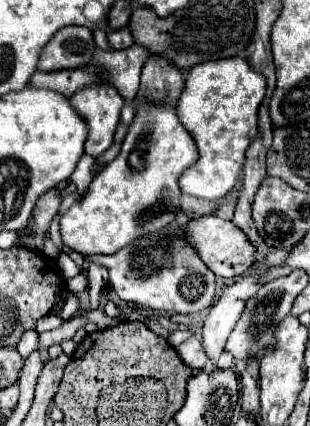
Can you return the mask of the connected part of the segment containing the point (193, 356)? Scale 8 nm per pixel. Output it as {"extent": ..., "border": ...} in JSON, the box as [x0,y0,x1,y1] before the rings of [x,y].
{"extent":[175,336,207,372],"border":[[[191,336],[189,340],[185,340],[181,346],[175,348],[179,358],[189,366],[193,368],[195,372],[197,370],[203,370],[205,364],[207,364],[207,356],[203,354],[203,348],[201,348],[201,342],[197,340],[197,336]]]}

